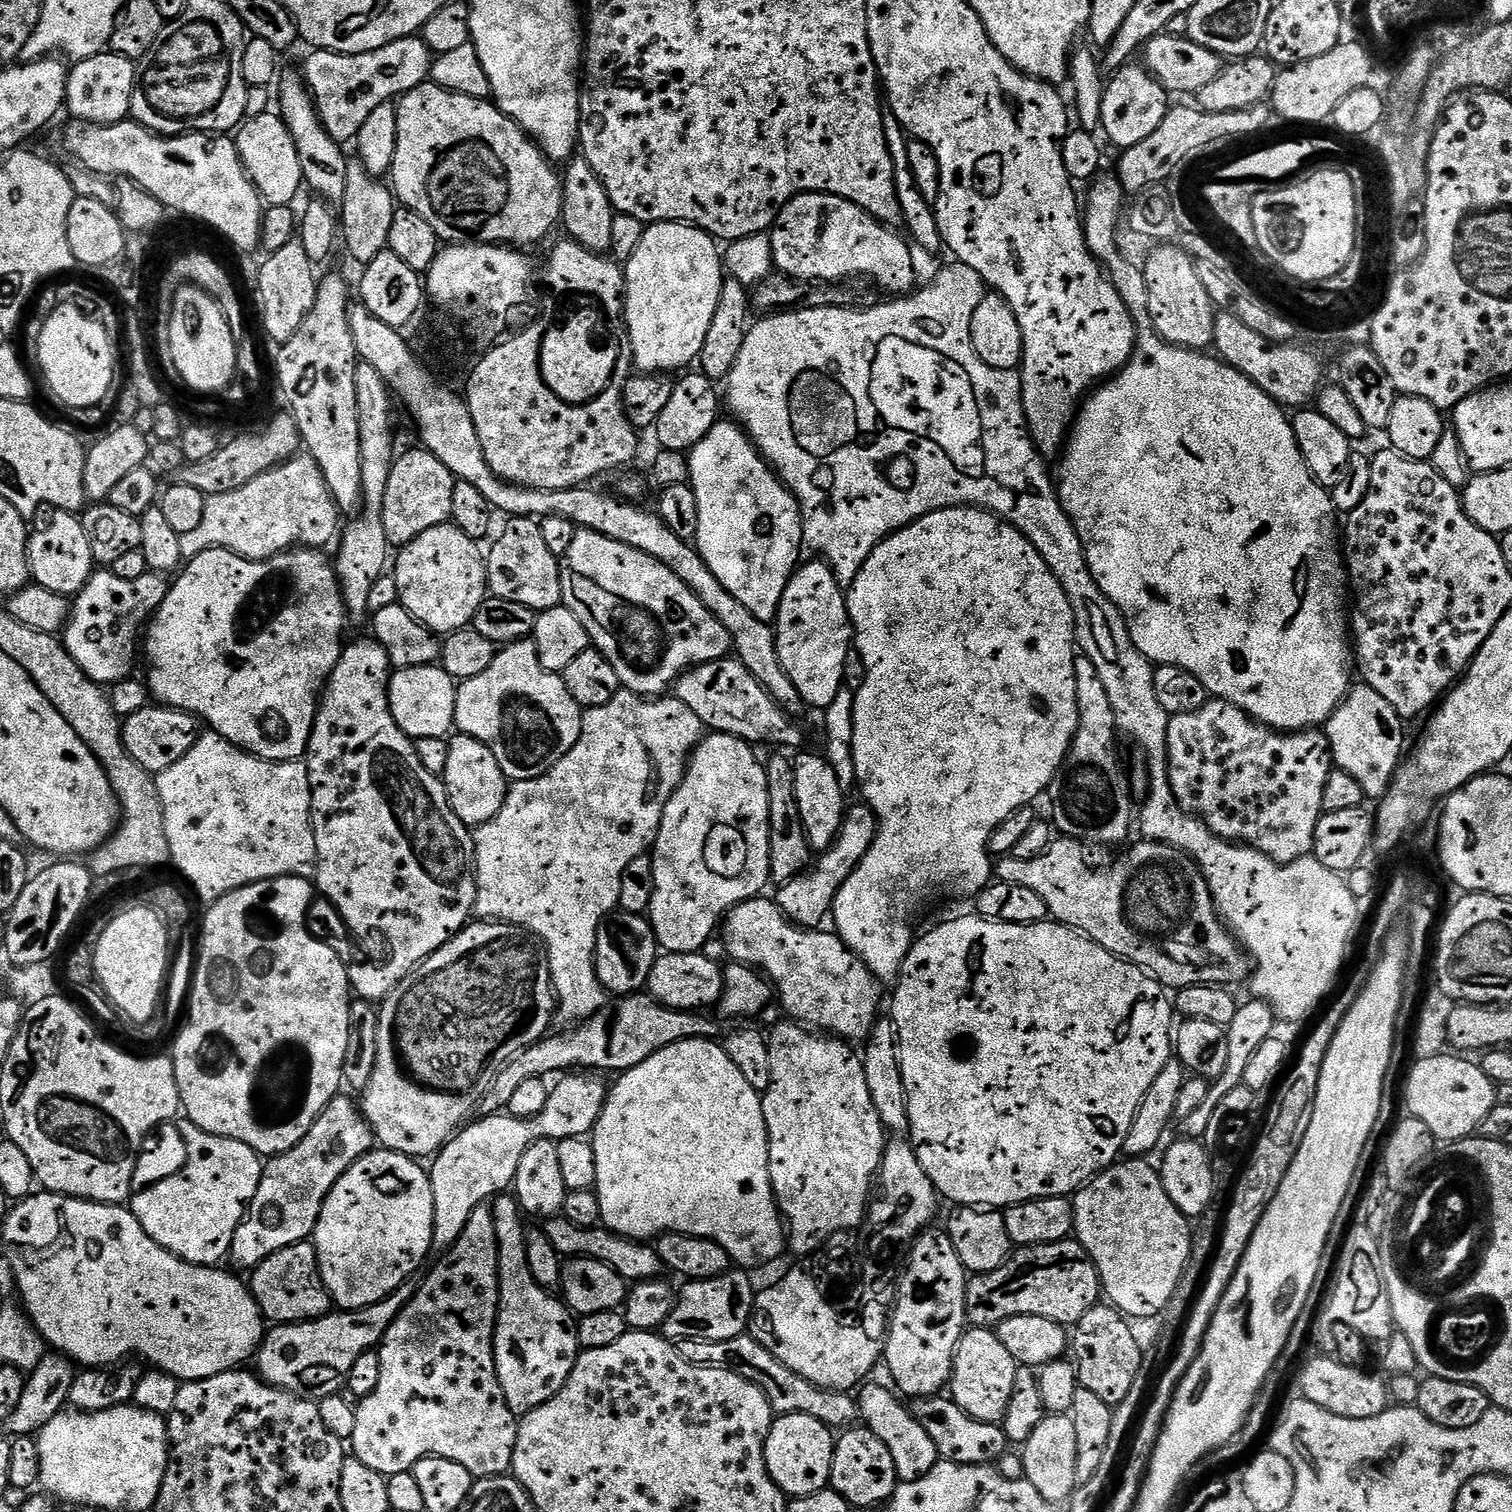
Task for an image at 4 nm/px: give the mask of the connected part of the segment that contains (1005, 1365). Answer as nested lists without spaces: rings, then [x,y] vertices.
[[[969,1327],[952,1359],[950,1399],[966,1414],[987,1424],[1000,1424],[1010,1406],[1017,1362],[991,1328]]]

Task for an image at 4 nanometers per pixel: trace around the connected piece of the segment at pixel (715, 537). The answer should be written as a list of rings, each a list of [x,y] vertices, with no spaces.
[[[718,422],[715,424],[710,430],[710,434],[706,434],[706,438],[702,438],[702,442],[698,442],[693,446],[688,456],[690,483],[694,490],[694,498],[698,498],[698,530],[696,531],[694,547],[706,562],[706,566],[710,566],[714,578],[718,578],[718,582],[722,582],[722,586],[726,586],[726,590],[728,590],[738,602],[742,602],[742,606],[746,606],[746,610],[750,610],[750,614],[754,614],[754,618],[758,618],[766,624],[772,624],[780,609],[782,594],[786,594],[786,586],[802,560],[802,557],[800,557],[800,548],[802,552],[802,545],[804,544],[804,517],[800,515],[800,503],[796,501],[791,490],[785,488],[784,485],[780,483],[780,478],[772,471],[771,464],[769,464],[768,461],[760,455],[760,451],[752,445],[752,440],[749,438],[748,433],[735,422],[727,423],[728,424]]]

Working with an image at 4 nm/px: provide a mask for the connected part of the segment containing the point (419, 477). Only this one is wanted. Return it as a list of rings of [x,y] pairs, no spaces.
[[[415,447],[409,452],[401,451],[393,460],[390,482],[386,482],[384,507],[380,513],[389,545],[396,550],[414,542],[418,534],[426,534],[426,530],[439,524],[447,524],[452,519],[456,477],[427,448]]]

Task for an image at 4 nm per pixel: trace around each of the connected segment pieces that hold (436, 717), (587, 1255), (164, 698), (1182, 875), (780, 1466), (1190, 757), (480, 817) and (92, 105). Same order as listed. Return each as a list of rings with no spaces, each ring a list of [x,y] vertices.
[[[436,664],[398,668],[388,677],[388,709],[396,725],[413,741],[447,737],[456,723],[457,687],[457,681]]]
[[[563,1214],[543,1221],[542,1231],[546,1234],[546,1238],[550,1238],[550,1246],[554,1246],[554,1250],[558,1250],[561,1258],[597,1260],[613,1268],[626,1282],[655,1280],[661,1275],[659,1273],[662,1272],[660,1256],[651,1243],[629,1240],[627,1236],[610,1232],[603,1226],[594,1228],[574,1226],[574,1222],[567,1220]]]
[[[208,548],[202,554],[191,557],[183,565],[182,571],[171,581],[166,598],[155,616],[151,617],[146,628],[146,639],[142,652],[148,655],[152,669],[148,672],[146,688],[157,705],[188,712],[197,721],[209,724],[211,731],[222,739],[228,740],[236,748],[257,756],[260,760],[300,760],[307,753],[312,737],[312,727],[316,721],[316,710],[322,700],[322,693],[328,683],[328,677],[336,669],[340,660],[342,643],[340,635],[344,632],[344,596],[340,592],[340,578],[336,575],[333,561],[324,557],[325,553],[310,548],[293,548],[290,552],[280,552],[270,560],[247,560],[225,548]]]
[[[1067,838],[1053,839],[1052,845],[1048,847],[1038,858],[1029,860],[1013,860],[1004,858],[995,865],[994,876],[1001,884],[1013,884],[1014,886],[1026,886],[1046,902],[1049,913],[1059,923],[1067,924],[1069,928],[1075,928],[1077,932],[1089,936],[1095,944],[1100,944],[1106,950],[1110,950],[1114,955],[1122,960],[1134,964],[1138,968],[1143,968],[1145,972],[1152,975],[1155,980],[1160,981],[1168,990],[1179,990],[1181,988],[1194,988],[1197,986],[1233,986],[1249,979],[1250,976],[1250,957],[1243,948],[1240,947],[1235,936],[1224,927],[1224,921],[1220,919],[1220,913],[1216,911],[1216,904],[1212,901],[1212,895],[1208,889],[1208,883],[1204,877],[1204,872],[1196,864],[1192,857],[1187,856],[1182,850],[1178,850],[1169,844],[1161,844],[1159,840],[1141,839],[1140,844],[1136,844],[1124,858],[1118,859],[1110,868],[1104,868],[1101,872],[1095,872],[1090,865],[1084,861],[1085,845],[1078,840]]]
[[[804,1412],[777,1415],[772,1421],[772,1429],[764,1447],[768,1473],[789,1498],[825,1491],[832,1479],[833,1447],[833,1429],[818,1418],[808,1416]]]
[[[1209,699],[1207,704],[1203,704],[1198,710],[1190,714],[1178,714],[1171,717],[1168,722],[1168,733],[1166,734],[1166,746],[1168,751],[1166,759],[1168,762],[1168,784],[1172,788],[1172,793],[1177,804],[1184,809],[1185,813],[1195,814],[1204,821],[1204,825],[1212,831],[1215,836],[1227,840],[1234,844],[1242,844],[1266,854],[1276,864],[1289,864],[1298,858],[1309,855],[1314,846],[1314,834],[1324,815],[1322,806],[1322,793],[1326,791],[1326,778],[1334,770],[1332,753],[1328,751],[1328,738],[1320,730],[1297,730],[1286,732],[1269,728],[1268,725],[1259,723],[1246,715],[1238,706],[1234,706],[1225,700]]]
[[[463,734],[451,737],[450,758],[446,758],[446,770],[442,779],[454,814],[469,826],[490,822],[490,818],[494,818],[498,810],[502,810],[510,787],[490,749],[482,742]]]
[[[105,50],[97,56],[88,56],[85,60],[80,60],[76,65],[71,65],[68,73],[68,85],[66,86],[66,96],[64,102],[66,112],[73,116],[73,121],[83,122],[88,126],[97,124],[120,124],[124,120],[129,119],[128,111],[134,106],[134,97],[138,92],[138,68],[131,60],[127,60],[124,56],[119,56],[117,52]]]

